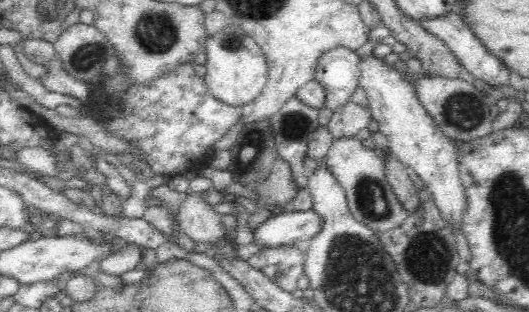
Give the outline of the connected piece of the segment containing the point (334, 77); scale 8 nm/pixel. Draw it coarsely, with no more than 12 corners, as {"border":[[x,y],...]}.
{"border":[[341,45],[319,56],[314,77],[339,109],[359,86],[356,50]]}

